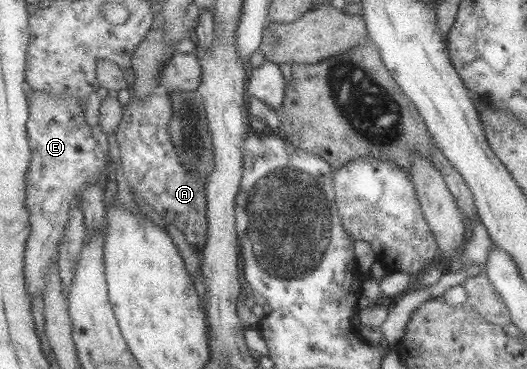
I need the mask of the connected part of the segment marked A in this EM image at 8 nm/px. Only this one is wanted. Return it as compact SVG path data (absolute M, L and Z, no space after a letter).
M162 90L148 96L148 98L138 99L134 97L126 105L124 120L122 120L117 133L122 149L122 157L124 157L124 172L130 187L133 188L132 190L136 195L140 199L145 199L148 205L152 206L166 221L171 222L180 232L183 232L187 236L189 243L200 253L200 250L205 250L206 245L209 243L209 232L211 231L207 195L209 179L206 176L196 174L196 171L188 168L180 160L179 151L176 150L176 144L172 140L171 134L172 111L174 111L172 98Z

